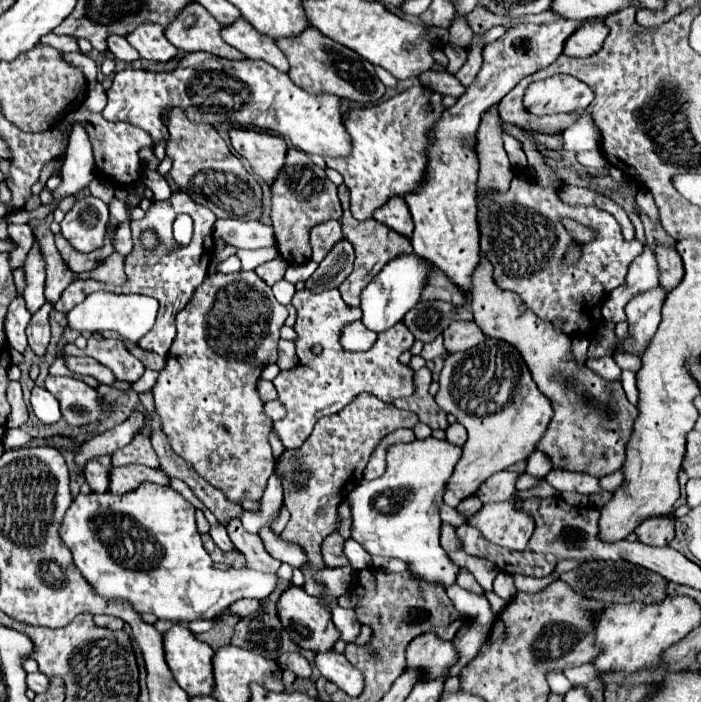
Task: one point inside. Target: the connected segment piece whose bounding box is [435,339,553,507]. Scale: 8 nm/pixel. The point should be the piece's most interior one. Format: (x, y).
(489, 389)

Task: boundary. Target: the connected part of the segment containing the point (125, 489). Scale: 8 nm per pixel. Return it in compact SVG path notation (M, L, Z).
M127 465L125 469L115 469L111 473L111 493L125 495L135 491L143 483L169 485L169 477L161 469L149 469L145 465Z

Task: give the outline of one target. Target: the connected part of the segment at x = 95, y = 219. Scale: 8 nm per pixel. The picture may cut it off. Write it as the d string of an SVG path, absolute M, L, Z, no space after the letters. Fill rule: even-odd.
M85 197L61 221L61 235L75 251L91 253L103 247L107 233L107 205L101 199Z

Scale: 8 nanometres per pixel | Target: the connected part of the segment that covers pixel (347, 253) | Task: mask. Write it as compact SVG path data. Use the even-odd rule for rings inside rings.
M347 239L339 241L333 247L333 253L329 253L329 257L325 257L319 263L317 271L305 281L305 287L311 289L313 293L321 293L325 289L339 287L353 271L353 261L355 261L355 253L353 253L353 247L349 245L349 241Z

